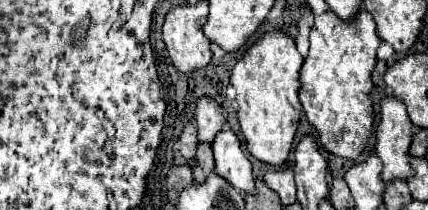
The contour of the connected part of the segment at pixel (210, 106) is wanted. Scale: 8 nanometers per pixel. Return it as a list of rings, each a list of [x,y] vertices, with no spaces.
[[[207,95],[199,97],[195,107],[195,123],[199,129],[199,141],[211,143],[211,139],[215,137],[215,131],[221,131],[225,125],[221,103],[217,103]]]

